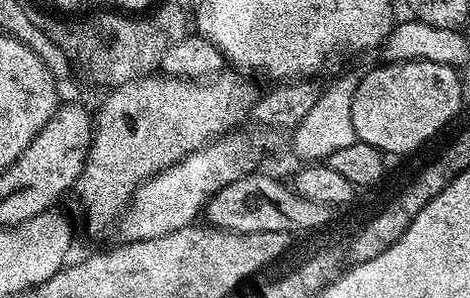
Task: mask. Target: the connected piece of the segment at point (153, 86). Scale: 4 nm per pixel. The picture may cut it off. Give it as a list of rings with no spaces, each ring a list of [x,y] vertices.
[[[220,71],[206,79],[188,79],[170,75],[152,75],[133,79],[124,85],[116,85],[103,101],[103,106],[93,117],[91,145],[87,148],[87,162],[74,192],[79,193],[79,201],[87,212],[87,229],[99,237],[107,228],[114,226],[119,214],[131,204],[135,190],[153,175],[165,171],[182,157],[188,157],[201,146],[208,145],[216,137],[230,133],[243,120],[251,117],[251,109],[261,96],[249,82],[243,81],[244,74],[239,71]]]

